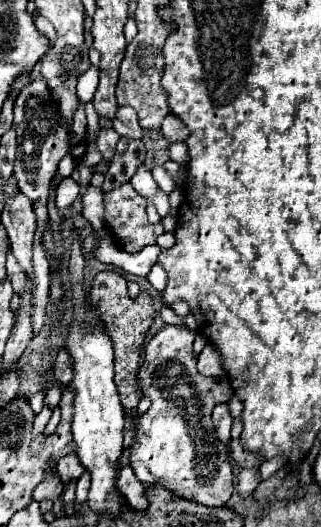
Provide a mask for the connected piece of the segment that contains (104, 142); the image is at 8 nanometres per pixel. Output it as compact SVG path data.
M100 128L98 130L98 140L96 140L96 148L98 152L104 156L104 160L110 160L110 156L114 154L116 142L118 142L118 132L110 130L110 128Z

